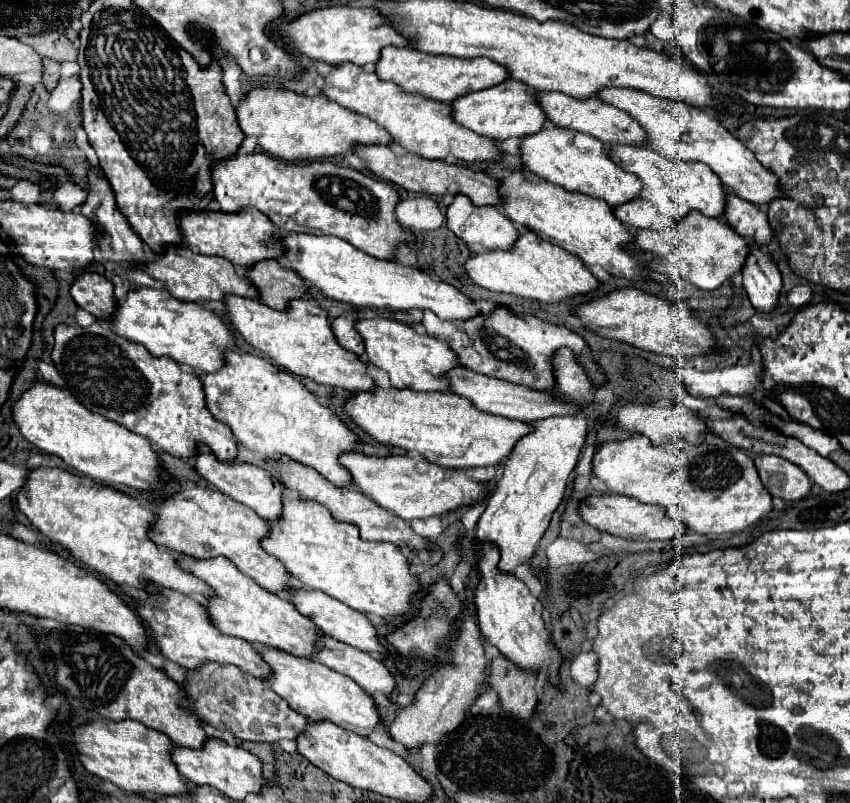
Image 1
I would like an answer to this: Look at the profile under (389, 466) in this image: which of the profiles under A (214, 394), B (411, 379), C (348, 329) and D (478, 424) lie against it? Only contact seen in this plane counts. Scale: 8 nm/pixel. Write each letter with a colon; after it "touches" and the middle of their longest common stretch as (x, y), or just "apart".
A: touches (345, 467)
B: apart
C: apart
D: touches (430, 461)

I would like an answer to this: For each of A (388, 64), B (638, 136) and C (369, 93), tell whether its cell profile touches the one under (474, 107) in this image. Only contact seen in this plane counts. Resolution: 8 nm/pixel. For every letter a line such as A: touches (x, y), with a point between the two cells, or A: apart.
A: touches (478, 90)
B: touches (539, 105)
C: touches (468, 127)

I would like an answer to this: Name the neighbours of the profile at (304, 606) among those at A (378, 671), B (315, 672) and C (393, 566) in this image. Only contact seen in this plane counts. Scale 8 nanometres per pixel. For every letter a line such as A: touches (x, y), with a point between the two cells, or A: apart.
A: touches (351, 645)
B: apart
C: touches (331, 596)

